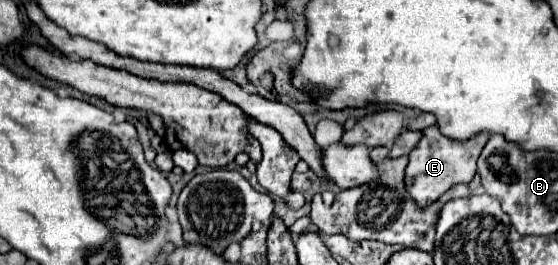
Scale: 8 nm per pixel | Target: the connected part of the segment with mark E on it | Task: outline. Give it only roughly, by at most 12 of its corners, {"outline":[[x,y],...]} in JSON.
{"outline":[[437,125],[409,155],[405,189],[419,207],[469,183],[487,131],[467,141]]}

